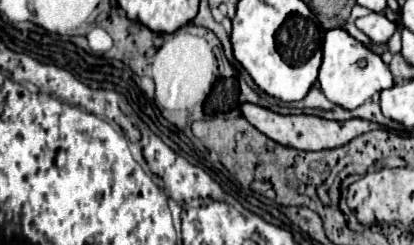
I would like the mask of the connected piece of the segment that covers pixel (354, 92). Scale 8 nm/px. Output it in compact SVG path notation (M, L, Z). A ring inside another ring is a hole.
M330 29L324 39L324 59L320 69L320 89L324 95L344 107L344 109L356 109L376 93L394 87L394 77L388 69L388 65L370 49L366 49L360 41L350 37L344 29ZM358 61L366 61L366 65L360 65Z

